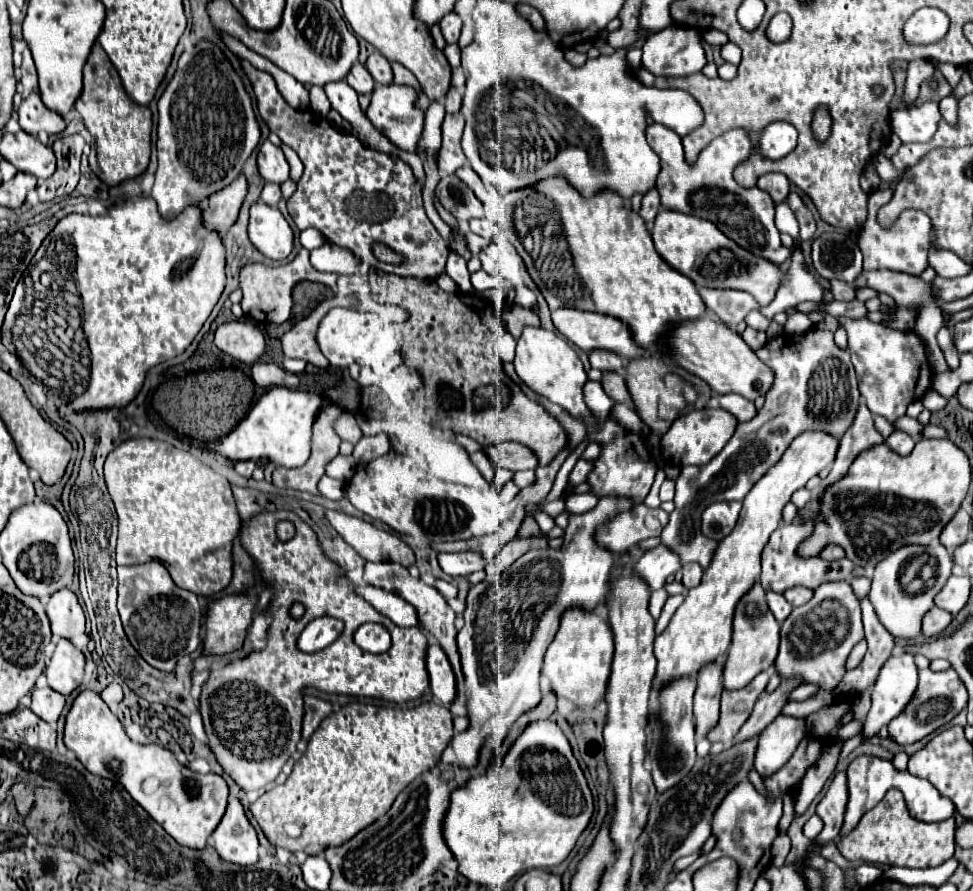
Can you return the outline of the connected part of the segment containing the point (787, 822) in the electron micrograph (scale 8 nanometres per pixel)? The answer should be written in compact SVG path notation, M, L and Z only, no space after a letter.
M785 793L782 795L783 800L783 815L780 819L779 830L786 833L794 819L794 801L790 794Z

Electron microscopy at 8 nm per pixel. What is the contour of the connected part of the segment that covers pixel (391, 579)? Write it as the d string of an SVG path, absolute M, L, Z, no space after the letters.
M366 562L364 567L364 581L374 585L374 587L382 587L382 589L388 589L388 591L394 591L394 593L400 593L402 599L406 599L410 605L414 605L416 613L418 613L418 619L420 619L420 625L428 629L428 633L442 645L442 649L446 651L448 659L450 659L450 665L456 673L456 683L458 687L464 687L464 675L460 671L460 655L458 655L458 647L456 647L456 627L454 627L454 619L456 619L456 613L448 607L446 599L440 595L440 591L436 587L430 587L426 585L422 579L416 579L412 577L402 565L394 565L389 562Z

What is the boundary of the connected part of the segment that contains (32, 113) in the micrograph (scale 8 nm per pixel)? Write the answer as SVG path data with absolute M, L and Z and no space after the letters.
M24 47L24 51L22 51L22 79L20 79L20 83L24 87L22 103L18 107L20 127L32 135L38 135L40 131L46 131L48 135L62 133L66 129L66 121L58 113L46 109L46 105L42 103L40 91L38 91L36 67L34 67L28 47Z

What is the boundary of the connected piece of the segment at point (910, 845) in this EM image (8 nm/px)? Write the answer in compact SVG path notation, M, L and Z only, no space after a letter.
M890 789L886 797L868 813L850 835L844 835L844 857L848 861L882 861L898 867L936 867L954 855L954 817L938 823L922 823L910 817L904 795Z

